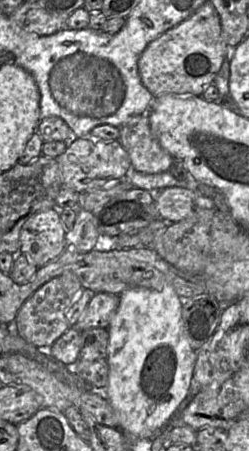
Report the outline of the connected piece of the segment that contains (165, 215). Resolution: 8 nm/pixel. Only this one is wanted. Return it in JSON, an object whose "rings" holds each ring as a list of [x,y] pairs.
{"rings":[[[165,187],[149,191],[156,202],[159,217],[167,222],[179,222],[196,208],[194,193],[183,187]]]}

